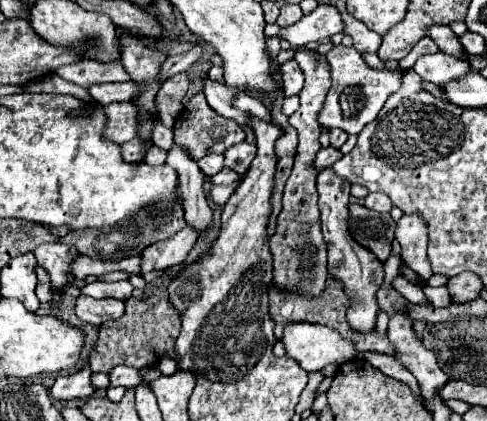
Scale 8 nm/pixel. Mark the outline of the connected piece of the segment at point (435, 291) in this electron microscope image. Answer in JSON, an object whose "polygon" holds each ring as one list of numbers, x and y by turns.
{"polygon":[[424,286,424,288,422,288,422,292,424,292,424,296,426,296,434,306,444,308,444,306,448,306,448,304,450,304,450,296,448,296,448,290,446,290,444,286,440,286,440,288]]}

